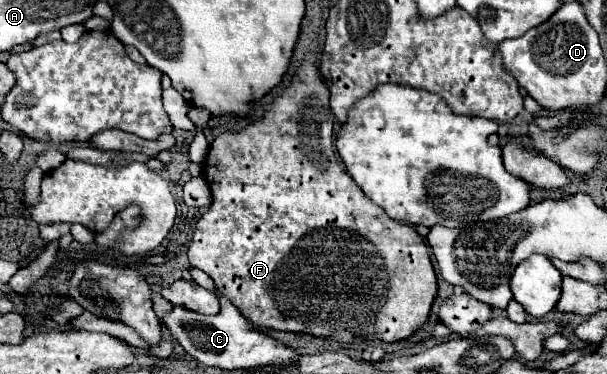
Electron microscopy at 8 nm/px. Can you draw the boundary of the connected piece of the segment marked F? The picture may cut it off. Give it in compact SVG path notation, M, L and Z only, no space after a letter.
M307 52L305 62L299 66L297 74L291 80L291 86L273 100L271 110L261 118L251 122L243 132L225 132L217 136L209 148L209 154L203 168L203 178L207 180L211 188L213 202L209 210L199 218L197 230L193 232L193 240L189 246L189 264L207 272L211 280L215 282L215 292L225 296L231 304L237 306L237 310L259 328L269 330L281 330L281 332L297 332L297 334L311 334L319 338L329 338L335 342L351 344L351 338L359 340L359 336L365 336L369 340L363 342L385 342L393 344L397 340L407 340L413 332L423 328L429 320L431 304L437 296L437 278L433 272L433 264L429 258L429 250L423 242L423 238L415 232L415 226L401 224L397 220L391 220L381 208L377 208L353 182L353 178L345 172L343 164L337 160L335 154L335 116L329 108L329 90L319 78L319 70L313 64L315 52Z

